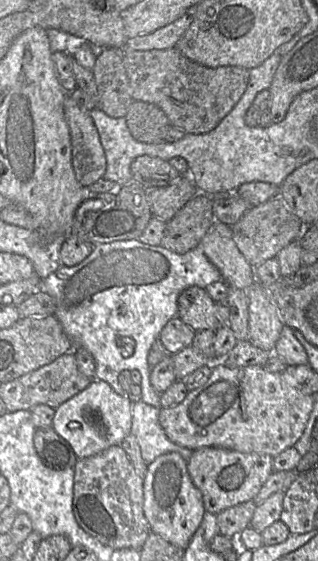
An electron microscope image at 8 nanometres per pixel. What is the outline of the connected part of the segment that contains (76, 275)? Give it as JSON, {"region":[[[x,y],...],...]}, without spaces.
{"region":[[[132,239],[96,244],[92,253],[80,264],[73,267],[61,266],[41,280],[40,289],[55,300],[54,316],[62,324],[74,348],[83,347],[93,355],[96,361],[95,379],[107,382],[120,396],[129,398],[129,393],[120,385],[118,376],[123,370],[138,370],[142,376],[141,401],[161,408],[160,393],[150,382],[152,367],[148,363],[148,354],[151,346],[167,322],[178,315],[178,297],[185,289],[191,286],[206,288],[221,279],[219,270],[200,246],[185,254],[178,254],[161,245],[152,246]]]}

